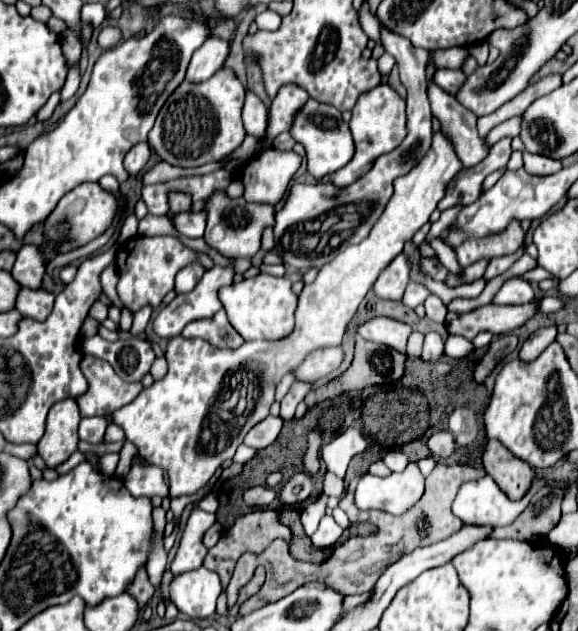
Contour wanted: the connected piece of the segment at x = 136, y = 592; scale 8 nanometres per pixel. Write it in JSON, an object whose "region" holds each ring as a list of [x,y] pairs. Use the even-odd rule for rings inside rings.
{"region":[[[144,566],[136,572],[134,580],[128,584],[126,590],[128,590],[126,594],[130,594],[130,596],[138,602],[138,608],[140,608],[140,610],[148,604],[148,600],[150,600],[152,594],[154,594],[154,586],[150,584],[150,580],[148,580],[148,572],[146,572]]]}

